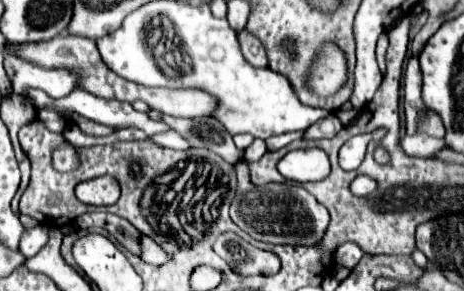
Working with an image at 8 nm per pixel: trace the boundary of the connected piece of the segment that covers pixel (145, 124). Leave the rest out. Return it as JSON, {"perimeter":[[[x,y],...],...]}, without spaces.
{"perimeter":[[[33,89],[33,91],[27,91],[27,93],[25,93],[25,99],[27,99],[31,105],[35,105],[35,109],[51,109],[51,111],[67,111],[67,109],[69,109],[69,111],[75,111],[75,113],[83,115],[85,119],[97,121],[97,123],[107,125],[107,127],[115,127],[115,129],[119,129],[119,127],[137,127],[137,129],[145,131],[149,137],[155,135],[155,133],[167,131],[167,125],[165,125],[165,123],[157,123],[157,121],[149,119],[147,113],[135,111],[135,109],[131,107],[131,103],[123,103],[123,101],[115,101],[115,99],[111,99],[111,101],[109,101],[109,99],[99,99],[99,97],[95,97],[95,95],[87,93],[87,91],[73,91],[73,93],[65,95],[65,99],[53,99],[53,97],[45,95],[45,91]]]}

